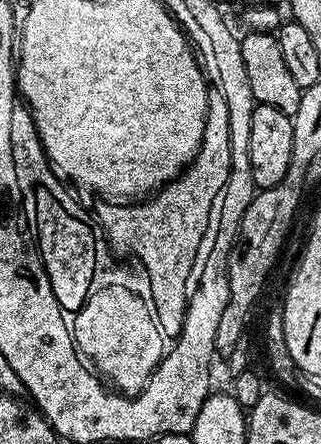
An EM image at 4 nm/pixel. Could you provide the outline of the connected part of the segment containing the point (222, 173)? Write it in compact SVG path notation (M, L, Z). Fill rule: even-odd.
M213 89L209 93L209 112L205 118L201 147L185 170L152 197L142 198L132 205L109 205L113 207L105 207L101 211L100 226L106 227L120 254L135 253L135 257L144 260L151 273L157 269L157 253L161 253L167 261L169 269L163 269L157 281L148 283L147 287L153 291L154 305L160 307L161 319L164 319L165 327L171 335L178 336L181 333L185 308L189 305L191 274L195 269L198 247L214 206L221 198L221 190L227 185L230 169L231 125L227 121L227 101L223 101L221 91Z

